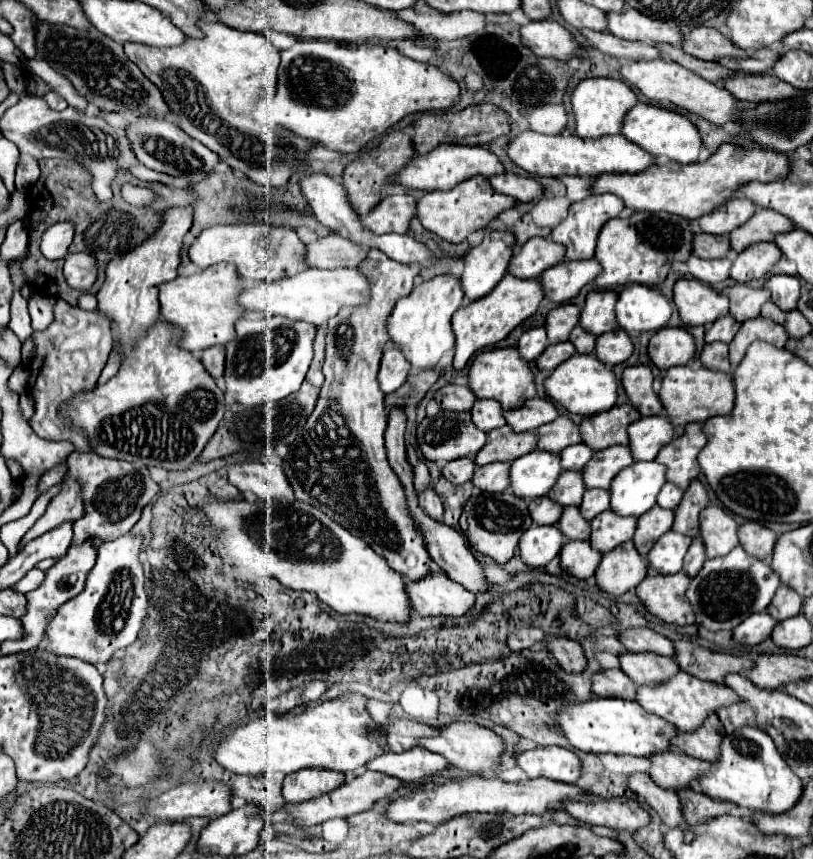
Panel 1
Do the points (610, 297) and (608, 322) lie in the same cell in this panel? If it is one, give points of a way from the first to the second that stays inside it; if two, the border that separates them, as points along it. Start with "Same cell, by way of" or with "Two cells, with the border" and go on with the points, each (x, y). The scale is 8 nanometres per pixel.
Same cell, by way of (608, 310)

